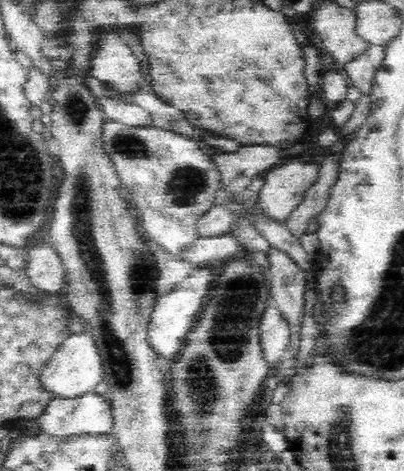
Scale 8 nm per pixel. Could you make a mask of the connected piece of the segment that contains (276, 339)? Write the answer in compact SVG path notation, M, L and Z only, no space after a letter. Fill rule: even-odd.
M271 304L262 314L260 336L264 358L271 368L277 367L291 341L291 326L281 311Z

